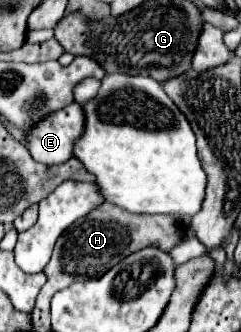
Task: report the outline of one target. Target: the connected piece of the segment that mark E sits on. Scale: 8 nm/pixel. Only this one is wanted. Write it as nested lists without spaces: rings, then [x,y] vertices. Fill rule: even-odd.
[[[71,103],[55,115],[47,115],[27,131],[25,147],[43,165],[65,163],[73,155],[73,143],[83,133],[83,107]]]

